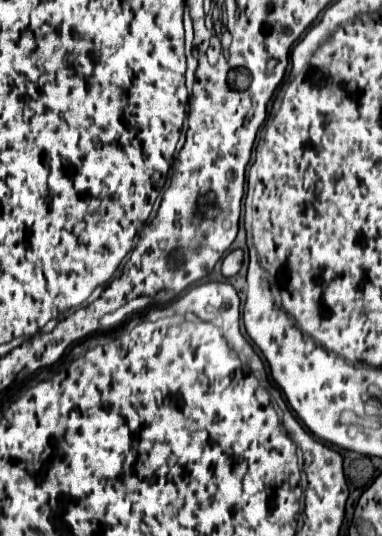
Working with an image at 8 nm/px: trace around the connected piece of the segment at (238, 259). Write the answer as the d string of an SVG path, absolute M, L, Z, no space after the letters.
M240 248L232 250L232 252L224 258L224 262L222 262L222 274L224 274L224 276L234 276L234 274L238 274L238 270L242 268L242 260L244 260L244 252L242 252Z

